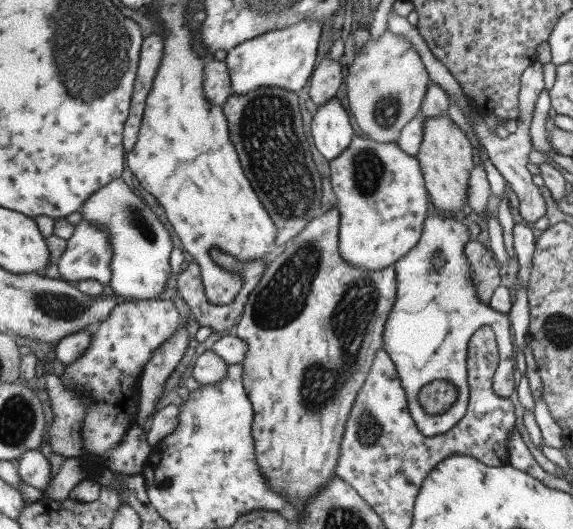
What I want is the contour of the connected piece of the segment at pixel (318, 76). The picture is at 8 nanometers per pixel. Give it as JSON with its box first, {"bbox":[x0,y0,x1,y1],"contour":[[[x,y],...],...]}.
{"bbox":[307,56,342,107],"contour":[[[325,56],[313,69],[308,80],[307,94],[310,102],[313,102],[317,107],[323,106],[330,98],[340,94],[339,86],[342,86],[342,80],[341,65],[337,60]]]}

